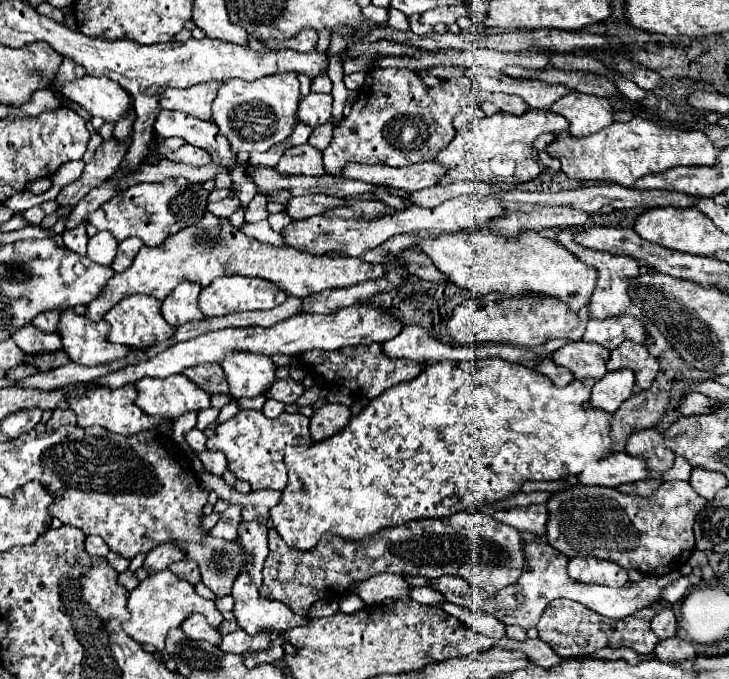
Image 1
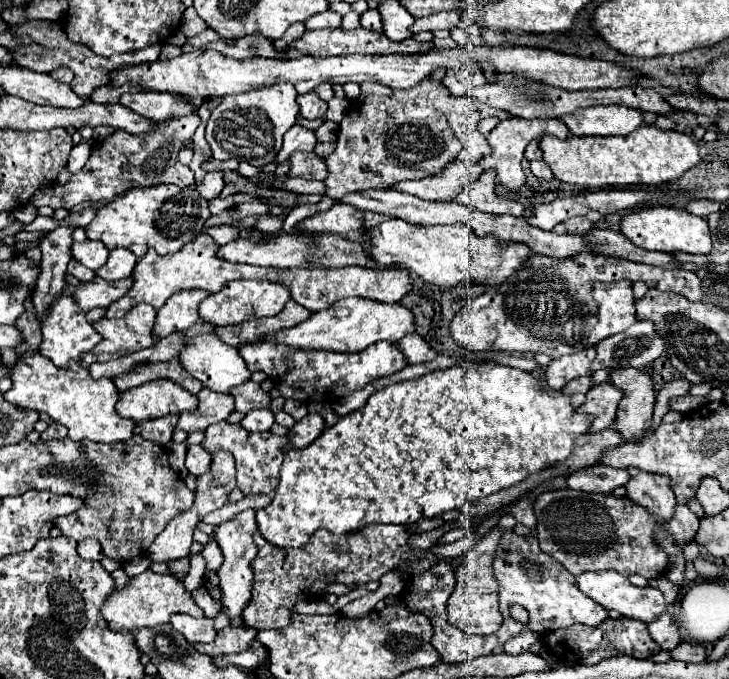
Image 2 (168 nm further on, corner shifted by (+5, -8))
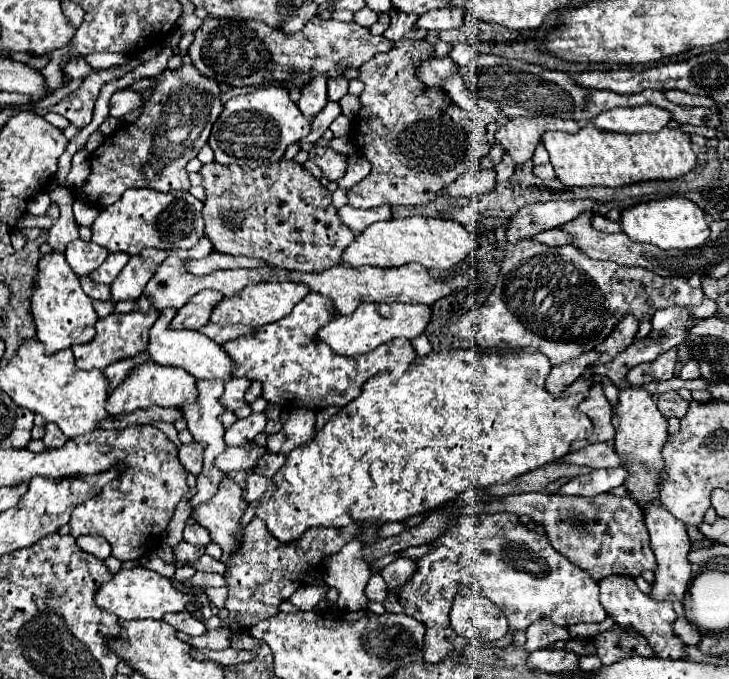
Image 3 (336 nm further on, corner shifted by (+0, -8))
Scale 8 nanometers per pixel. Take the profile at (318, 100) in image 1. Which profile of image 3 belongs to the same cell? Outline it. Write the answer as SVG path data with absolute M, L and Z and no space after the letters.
M317 75L315 79L311 79L301 89L301 97L299 97L297 105L299 105L301 113L307 119L313 119L327 105L327 77L325 75Z

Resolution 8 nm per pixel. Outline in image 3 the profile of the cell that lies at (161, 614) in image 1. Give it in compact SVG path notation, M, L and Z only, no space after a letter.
M135 567L135 569L121 569L117 575L113 575L113 579L105 585L99 587L97 595L95 595L95 603L97 607L101 607L103 611L115 613L121 621L133 621L133 619L161 619L165 613L169 611L189 611L189 605L195 605L193 615L197 619L203 619L199 605L199 599L191 593L179 591L173 587L173 581L151 571L145 567Z

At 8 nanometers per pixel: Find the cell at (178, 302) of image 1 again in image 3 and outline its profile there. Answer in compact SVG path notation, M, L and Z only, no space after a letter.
M201 291L187 301L171 321L171 329L201 329L209 323L213 307L223 299L219 291Z

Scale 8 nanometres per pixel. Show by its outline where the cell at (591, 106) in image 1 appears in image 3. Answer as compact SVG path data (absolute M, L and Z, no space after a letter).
M641 105L641 107L619 107L599 113L589 123L601 131L613 133L655 133L663 129L671 121L669 111L659 109L655 105Z

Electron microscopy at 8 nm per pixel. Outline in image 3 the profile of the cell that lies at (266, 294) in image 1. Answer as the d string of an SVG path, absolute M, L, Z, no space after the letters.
M255 283L247 289L241 289L241 293L233 297L225 297L211 313L211 323L219 325L231 325L231 323L243 323L243 325L267 325L283 319L293 311L293 307L309 293L309 289L301 283Z

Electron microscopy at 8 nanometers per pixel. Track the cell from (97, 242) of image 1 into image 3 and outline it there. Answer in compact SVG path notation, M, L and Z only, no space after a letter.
M81 239L71 241L65 251L65 259L77 275L93 273L107 259L107 255L109 255L107 249L103 249L101 245L87 243Z

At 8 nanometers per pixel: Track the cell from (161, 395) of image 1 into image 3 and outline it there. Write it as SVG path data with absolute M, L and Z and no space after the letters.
M143 363L133 369L133 373L119 385L107 399L107 411L111 415L127 415L137 409L149 409L153 405L159 407L181 407L187 403L195 403L197 387L195 377L179 367L163 367L157 363Z

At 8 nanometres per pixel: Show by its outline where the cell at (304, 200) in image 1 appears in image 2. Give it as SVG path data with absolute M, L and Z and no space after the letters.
M336 203L332 209L304 219L302 229L310 229L314 233L332 231L332 233L348 235L350 231L360 231L362 221L364 221L362 211L358 211L358 209L354 209L352 205L346 205L346 203Z

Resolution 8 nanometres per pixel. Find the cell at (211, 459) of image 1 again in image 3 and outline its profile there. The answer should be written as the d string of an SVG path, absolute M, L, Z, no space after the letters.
M199 443L183 445L179 449L179 461L183 463L183 467L189 473L199 475L201 473L201 467L203 467L203 445L199 445Z

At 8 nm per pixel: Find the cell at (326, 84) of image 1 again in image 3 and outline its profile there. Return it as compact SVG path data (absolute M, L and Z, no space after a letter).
M331 77L327 95L329 95L329 101L339 101L343 95L347 95L347 79L345 77Z

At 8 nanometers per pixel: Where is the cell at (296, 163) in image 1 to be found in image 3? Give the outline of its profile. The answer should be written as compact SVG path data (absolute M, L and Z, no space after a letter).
M315 145L309 151L309 159L323 171L323 177L327 177L329 181L337 181L339 177L345 175L345 169L347 169L345 155L335 153L331 147Z

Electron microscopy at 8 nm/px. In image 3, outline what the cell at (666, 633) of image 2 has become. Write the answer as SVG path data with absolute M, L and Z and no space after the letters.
M679 617L673 625L673 633L685 643L685 645L697 645L701 635L693 623L689 623L685 617Z

